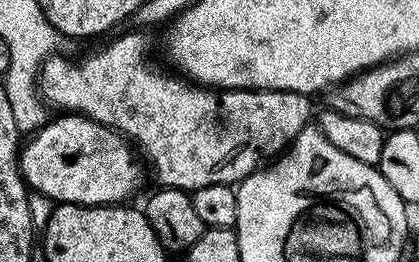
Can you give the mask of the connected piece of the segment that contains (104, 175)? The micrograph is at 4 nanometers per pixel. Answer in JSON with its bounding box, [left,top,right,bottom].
[19,115,143,205]

